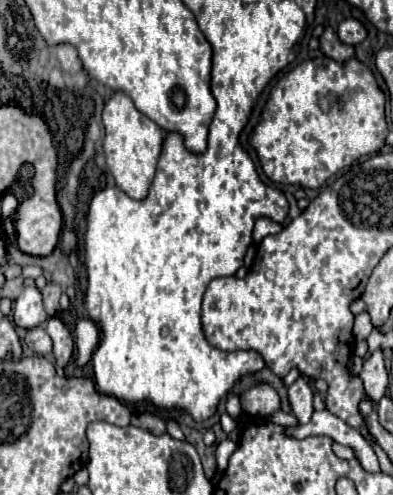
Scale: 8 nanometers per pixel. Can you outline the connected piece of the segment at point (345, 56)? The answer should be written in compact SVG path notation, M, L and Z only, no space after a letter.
M326 28L326 34L322 34L320 48L326 52L326 56L336 58L338 62L354 58L354 52L356 52L354 46L344 46L344 42L340 42L340 38L336 38L336 32L332 28Z

